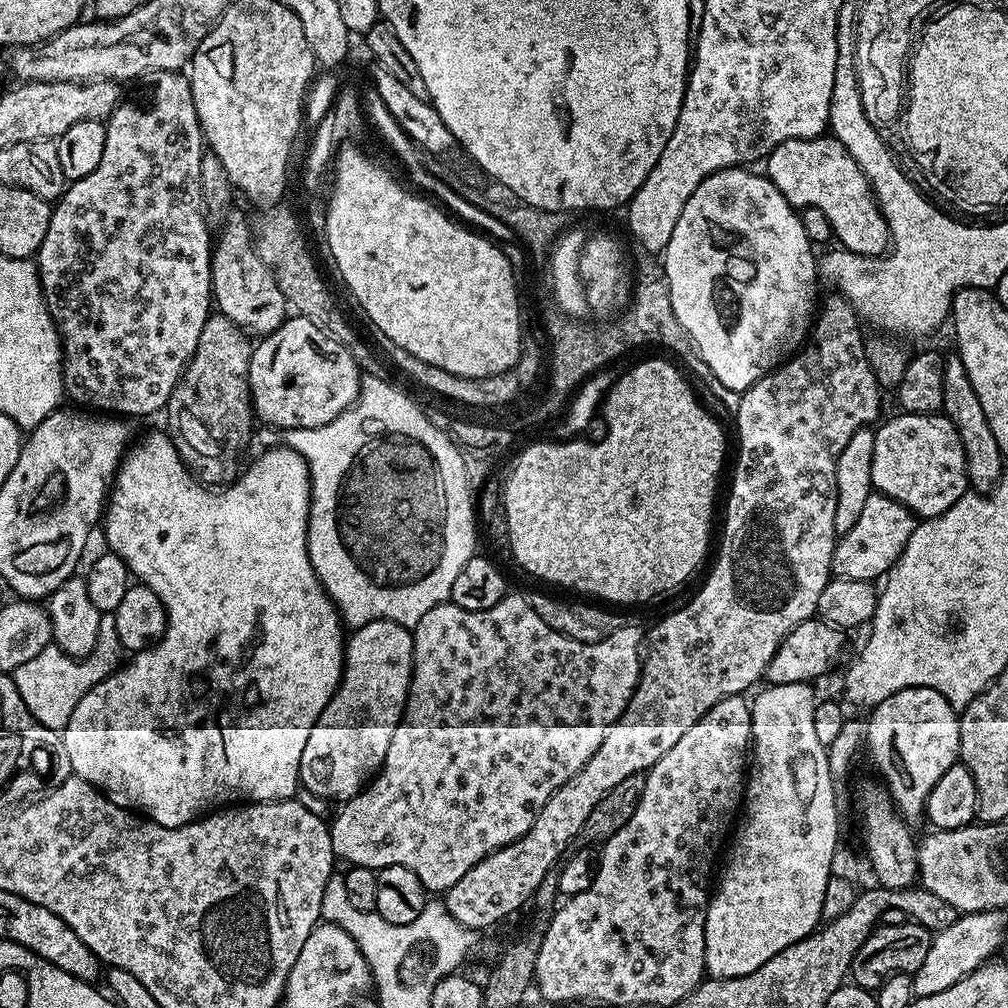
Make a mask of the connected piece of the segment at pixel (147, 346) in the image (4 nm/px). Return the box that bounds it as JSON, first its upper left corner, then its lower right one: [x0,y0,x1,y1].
[34,70,213,418]

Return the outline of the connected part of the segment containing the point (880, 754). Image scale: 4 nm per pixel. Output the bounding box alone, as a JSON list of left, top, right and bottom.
[866,688,960,818]

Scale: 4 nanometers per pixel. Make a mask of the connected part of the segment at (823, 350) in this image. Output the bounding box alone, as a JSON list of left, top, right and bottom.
[443,294,882,930]

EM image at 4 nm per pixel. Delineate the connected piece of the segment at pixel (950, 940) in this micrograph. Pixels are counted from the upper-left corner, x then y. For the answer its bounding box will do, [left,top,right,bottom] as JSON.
[911,910,1005,997]

